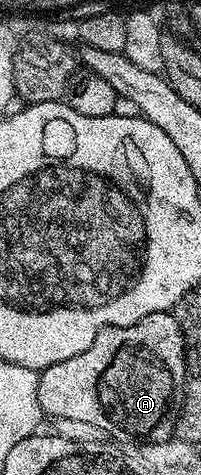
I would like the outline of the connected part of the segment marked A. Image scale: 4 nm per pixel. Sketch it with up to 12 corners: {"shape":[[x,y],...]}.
{"shape":[[176,313],[104,326],[37,376],[42,415],[173,437]]}

